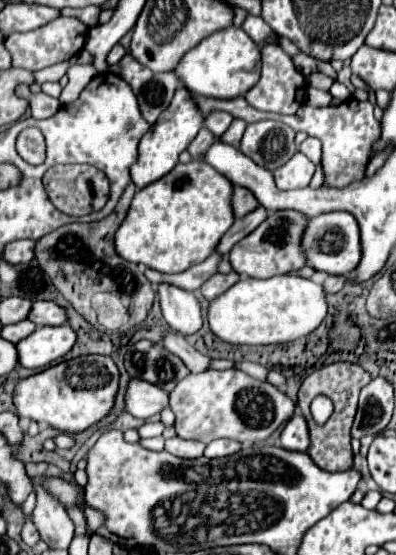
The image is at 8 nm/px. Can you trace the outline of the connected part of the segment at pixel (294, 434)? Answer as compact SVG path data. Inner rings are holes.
M296 414L282 430L280 434L280 446L284 450L294 450L294 452L306 452L310 446L310 434L306 420L302 414Z

